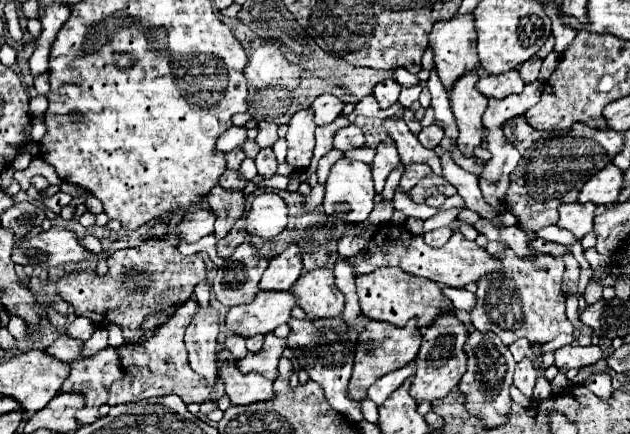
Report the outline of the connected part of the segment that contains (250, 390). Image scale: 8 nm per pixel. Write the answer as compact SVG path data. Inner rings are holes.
M224 360L220 364L220 378L226 386L226 394L230 396L232 404L242 406L242 404L252 404L260 400L270 400L274 396L270 380L266 380L258 372L242 374L240 368L230 360Z

